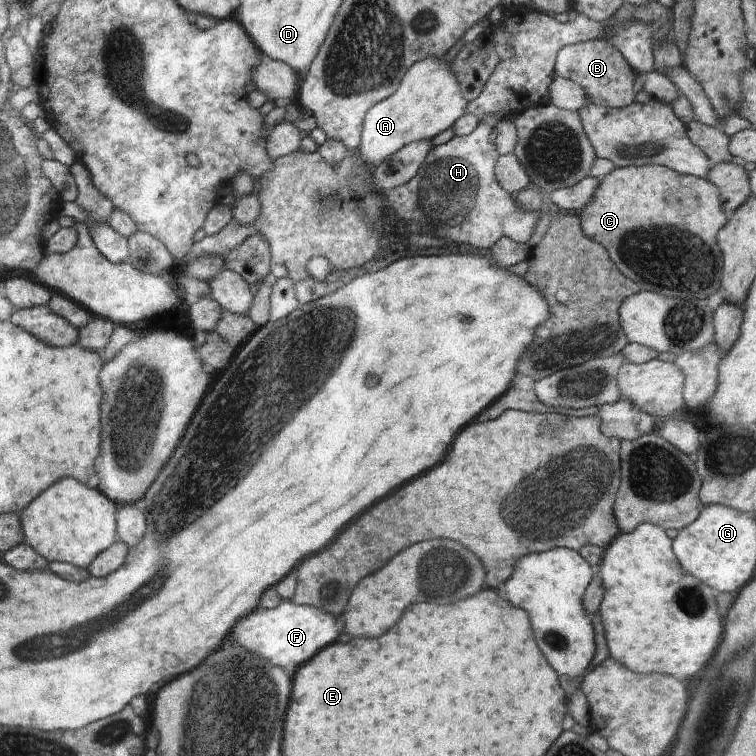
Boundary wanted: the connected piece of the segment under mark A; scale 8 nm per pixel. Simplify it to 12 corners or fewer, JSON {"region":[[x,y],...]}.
{"region":[[443,59],[412,64],[366,112],[357,149],[376,166],[466,113]]}

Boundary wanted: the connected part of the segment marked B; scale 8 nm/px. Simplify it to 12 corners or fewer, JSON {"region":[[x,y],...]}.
{"region":[[608,41],[563,46],[555,76],[590,103],[634,103],[635,70]]}

